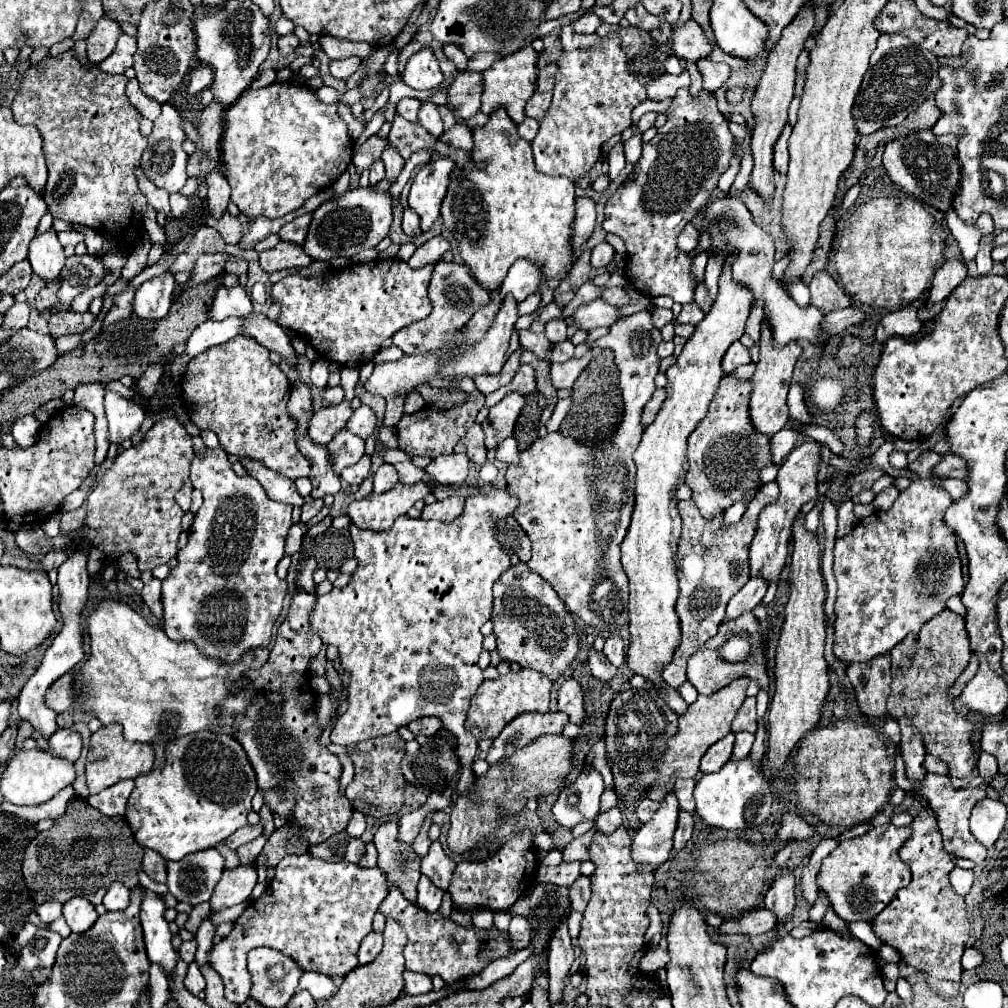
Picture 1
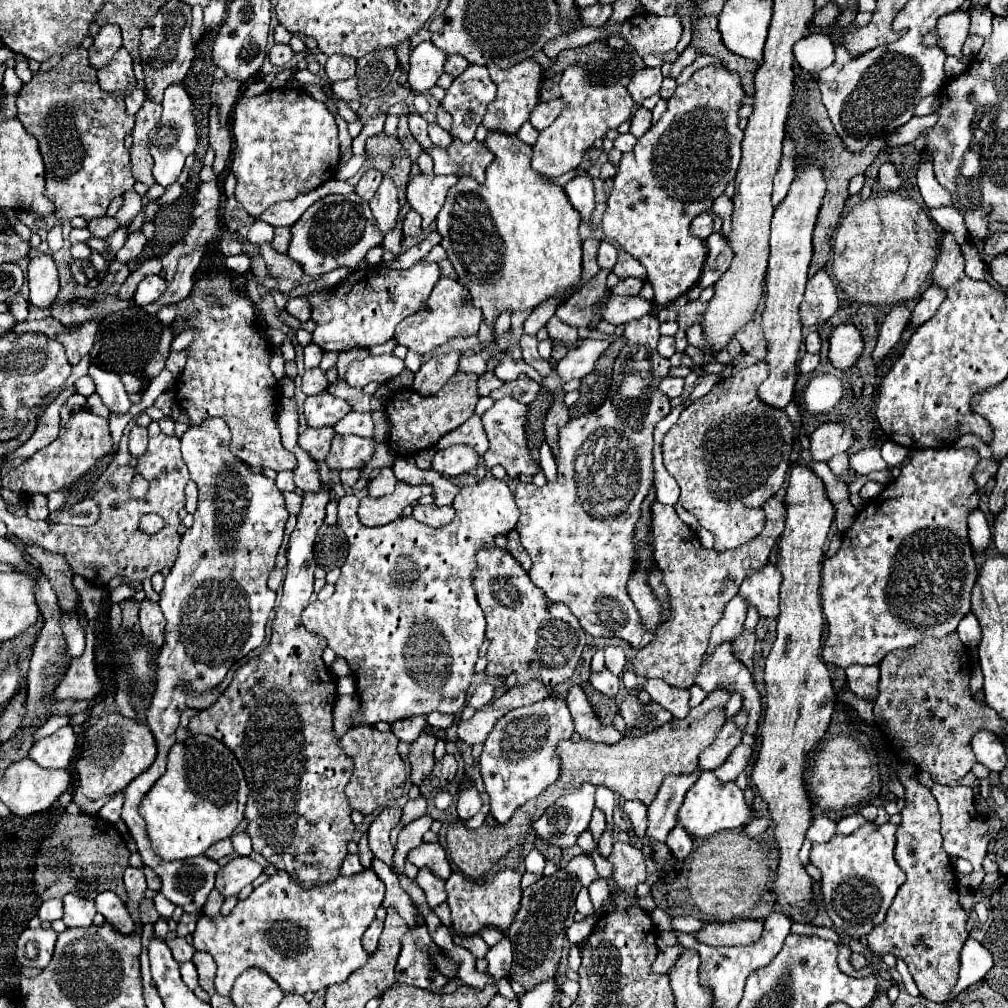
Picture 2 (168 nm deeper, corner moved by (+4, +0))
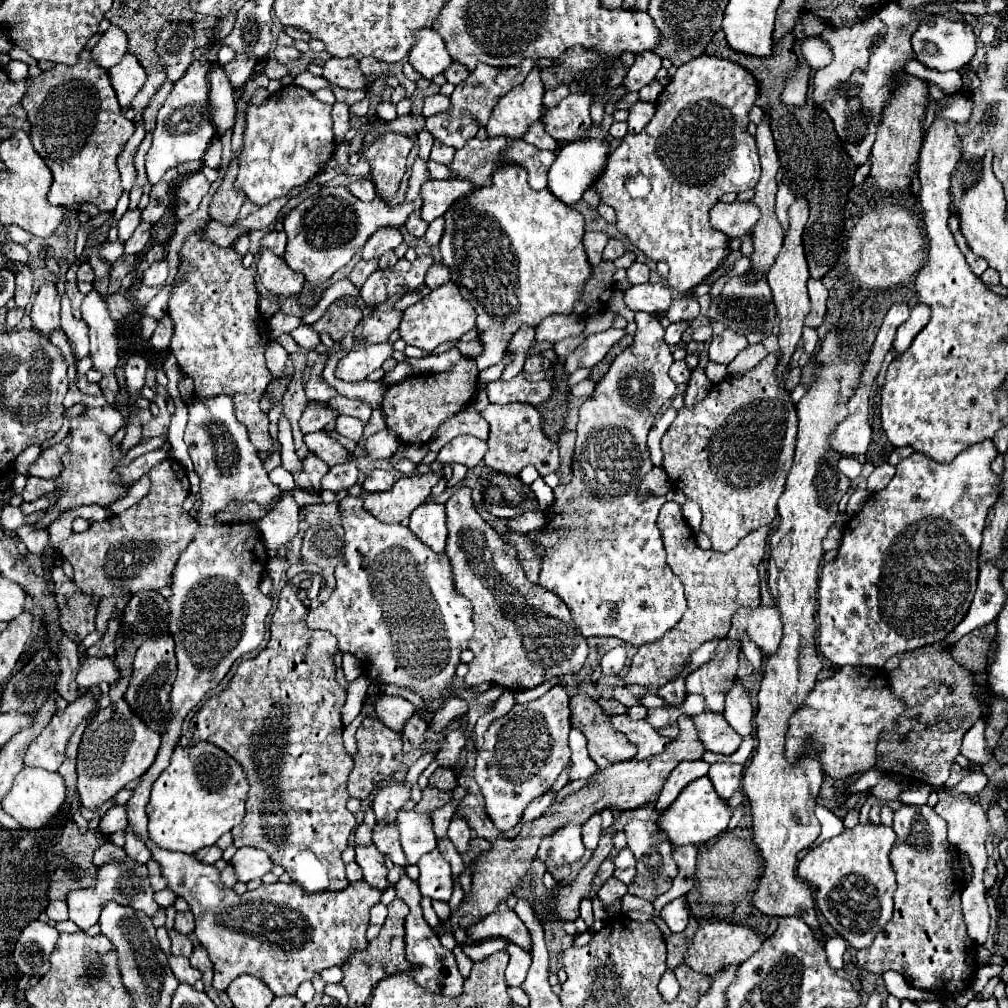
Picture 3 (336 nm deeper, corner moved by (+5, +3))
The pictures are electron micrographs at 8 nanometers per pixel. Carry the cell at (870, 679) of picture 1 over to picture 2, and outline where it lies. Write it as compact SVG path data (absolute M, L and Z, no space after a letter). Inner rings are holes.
M854 665L854 667L846 669L846 677L848 677L848 687L858 697L876 697L878 695L878 679L880 679L878 667Z

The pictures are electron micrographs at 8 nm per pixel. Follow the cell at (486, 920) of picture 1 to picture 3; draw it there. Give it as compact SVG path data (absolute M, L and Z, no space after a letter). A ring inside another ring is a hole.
M509 942L507 946L507 952L511 956L511 962L505 970L505 980L509 986L521 986L525 976L527 976L527 970L531 966L531 954L529 952L523 952L523 948L515 946Z

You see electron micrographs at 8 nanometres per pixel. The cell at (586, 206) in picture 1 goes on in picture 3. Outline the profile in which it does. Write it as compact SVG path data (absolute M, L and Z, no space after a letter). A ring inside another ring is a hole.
M585 138L579 142L563 144L557 152L553 166L549 168L549 190L567 206L577 204L581 200L583 192L587 188L591 188L593 182L603 172L605 162L607 162L607 154L609 154L609 144L605 140L597 140L597 138Z

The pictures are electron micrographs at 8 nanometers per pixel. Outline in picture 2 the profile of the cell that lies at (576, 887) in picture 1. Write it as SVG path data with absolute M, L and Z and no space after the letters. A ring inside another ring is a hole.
M586 887L578 893L576 909L578 909L578 913L584 915L584 917L588 917L588 915L592 913L592 901L590 901L590 895L588 895L588 889L586 889Z

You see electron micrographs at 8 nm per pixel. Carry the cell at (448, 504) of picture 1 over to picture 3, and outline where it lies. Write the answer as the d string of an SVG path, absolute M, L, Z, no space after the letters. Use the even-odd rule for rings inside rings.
M421 504L419 508L413 510L409 528L411 532L423 540L431 550L443 552L445 550L445 540L447 540L447 514L443 504Z

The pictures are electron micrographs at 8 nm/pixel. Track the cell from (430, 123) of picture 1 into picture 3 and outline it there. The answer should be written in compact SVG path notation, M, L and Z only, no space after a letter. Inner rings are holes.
M435 140L435 142L433 142L431 160L439 162L439 164L451 164L453 154L455 154L455 150L453 150L451 146L445 146L445 144L443 144L443 142L439 142L439 140Z

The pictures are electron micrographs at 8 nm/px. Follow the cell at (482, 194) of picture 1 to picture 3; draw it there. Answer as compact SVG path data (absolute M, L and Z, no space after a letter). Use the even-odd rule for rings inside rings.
M517 164L495 166L493 182L491 182L489 188L479 188L479 190L469 192L467 196L455 200L455 204L445 212L445 232L443 232L439 248L441 248L443 264L451 272L451 282L457 284L457 288L463 294L463 298L469 300L469 304L477 312L477 330L479 330L479 340L483 342L483 354L479 358L475 358L479 370L485 370L485 368L489 368L493 364L499 364L499 360L503 358L503 354L507 350L509 338L519 330L521 324L539 324L543 318L547 318L551 314L571 314L573 312L573 304L575 304L575 300L579 300L581 286L591 276L591 266L587 264L587 254L585 254L583 242L581 242L583 234L585 234L585 220L583 220L583 216L577 210L573 210L571 206L559 202L559 198L555 198L551 190L539 190L539 192L531 190L529 184L527 184L527 170L523 170Z

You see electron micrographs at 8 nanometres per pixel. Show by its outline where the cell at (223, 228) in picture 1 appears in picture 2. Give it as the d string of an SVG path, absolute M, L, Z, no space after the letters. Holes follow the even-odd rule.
M208 181L200 183L198 193L196 193L196 203L194 203L194 217L200 217L208 209L218 209L220 207L220 187L218 181Z

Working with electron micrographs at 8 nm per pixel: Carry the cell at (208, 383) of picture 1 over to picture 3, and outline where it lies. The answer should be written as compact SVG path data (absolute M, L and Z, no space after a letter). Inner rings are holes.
M199 232L191 234L185 240L179 254L181 254L181 260L193 262L195 268L185 276L185 280L173 290L173 294L169 298L167 314L173 320L173 338L171 338L169 350L177 358L183 374L193 378L193 382L195 382L193 396L197 400L207 400L207 398L221 396L221 394L229 396L235 404L235 416L247 428L249 440L255 446L255 450L273 454L277 444L269 436L269 430L267 430L269 418L259 408L259 400L261 400L267 384L271 382L271 372L265 366L265 348L269 344L271 330L269 330L267 320L261 316L261 312L257 308L259 294L255 288L253 272L243 268L241 258L235 254L233 248L219 248L211 242L205 242L199 238Z

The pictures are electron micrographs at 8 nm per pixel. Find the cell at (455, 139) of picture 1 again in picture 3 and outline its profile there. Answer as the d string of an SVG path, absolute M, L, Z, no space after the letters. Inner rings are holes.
M435 94L431 98L425 98L425 106L423 106L423 116L433 116L439 112L445 112L449 108L449 98L443 94Z

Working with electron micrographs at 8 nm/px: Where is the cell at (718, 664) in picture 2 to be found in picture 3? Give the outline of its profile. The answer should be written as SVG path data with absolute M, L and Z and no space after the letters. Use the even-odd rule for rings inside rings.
M737 680L733 682L731 690L725 696L725 712L723 716L727 722L741 734L749 736L753 732L753 706L751 698L745 686L741 686Z

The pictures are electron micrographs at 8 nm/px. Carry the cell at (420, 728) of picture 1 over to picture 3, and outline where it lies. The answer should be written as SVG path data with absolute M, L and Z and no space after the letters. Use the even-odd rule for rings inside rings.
M379 696L377 700L377 706L375 706L375 712L379 716L379 720L391 728L393 732L401 734L403 732L403 726L405 722L415 716L417 708L405 700L405 698L399 698L399 696Z

